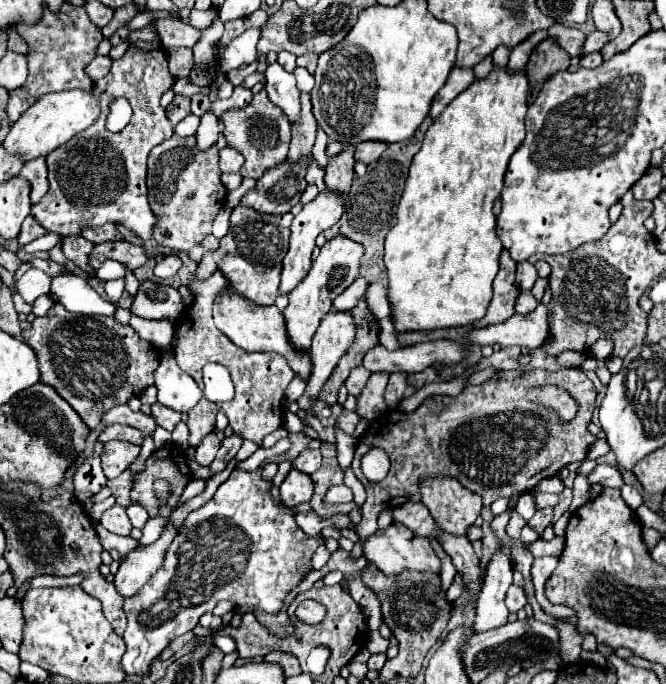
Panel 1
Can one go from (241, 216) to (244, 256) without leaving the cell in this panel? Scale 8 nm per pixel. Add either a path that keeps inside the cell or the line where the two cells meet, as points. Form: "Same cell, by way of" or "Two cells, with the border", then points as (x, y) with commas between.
Same cell, by way of (246, 248)

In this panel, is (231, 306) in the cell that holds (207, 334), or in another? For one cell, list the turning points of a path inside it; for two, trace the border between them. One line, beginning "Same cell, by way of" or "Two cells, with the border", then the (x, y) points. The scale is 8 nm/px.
Two cells, with the border (230, 287), (217, 294), (215, 298), (212, 311), (214, 325), (239, 348), (254, 353), (282, 354), (282, 357), (285, 357), (288, 363)

